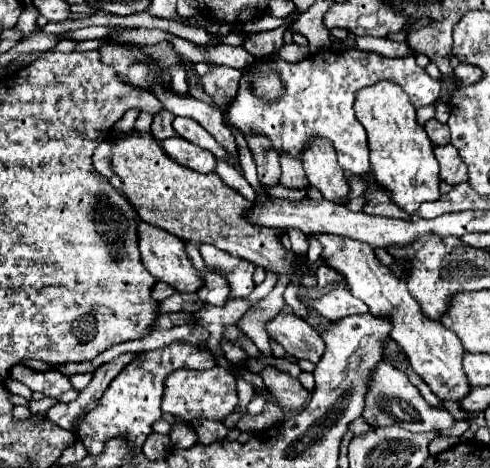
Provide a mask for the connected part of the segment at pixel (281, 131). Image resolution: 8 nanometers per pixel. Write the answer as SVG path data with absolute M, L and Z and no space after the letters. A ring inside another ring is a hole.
M345 49L345 51L319 51L315 55L305 57L299 63L287 63L283 59L269 57L257 61L253 69L245 71L239 79L239 91L229 103L225 111L225 123L233 129L239 129L245 137L247 135L263 135L273 143L273 149L281 153L289 153L291 157L299 159L299 153L305 145L317 135L329 139L337 153L337 161L341 169L349 173L367 173L369 171L369 149L367 149L367 133L363 125L355 117L355 97L359 89L375 85L379 81L391 81L399 85L411 99L415 109L433 105L441 97L441 83L431 79L425 69L417 67L413 53L401 59L389 59L377 53L359 51L359 49ZM277 73L283 83L283 95L275 99L259 97L253 89L255 77L265 77Z

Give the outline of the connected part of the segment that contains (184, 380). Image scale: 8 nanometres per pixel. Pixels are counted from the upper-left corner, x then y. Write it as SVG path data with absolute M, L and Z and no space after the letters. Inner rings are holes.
M221 365L207 371L179 369L177 373L171 373L165 379L165 393L163 393L163 403L161 403L163 413L171 413L173 417L179 417L179 419L223 421L227 415L235 411L235 407L237 407L235 377Z

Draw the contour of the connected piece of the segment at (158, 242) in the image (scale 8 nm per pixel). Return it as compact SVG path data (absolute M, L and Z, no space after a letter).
M139 223L139 251L141 251L141 261L145 269L155 279L171 285L177 293L195 293L203 285L199 273L193 269L191 261L185 255L183 241L173 237L171 233L165 233L163 229L157 229L149 223Z

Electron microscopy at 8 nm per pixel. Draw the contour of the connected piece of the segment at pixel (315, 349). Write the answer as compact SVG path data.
M281 311L269 325L267 331L273 339L277 339L287 353L295 355L297 359L307 359L311 363L317 363L323 355L323 339L319 333L305 323L295 313Z

